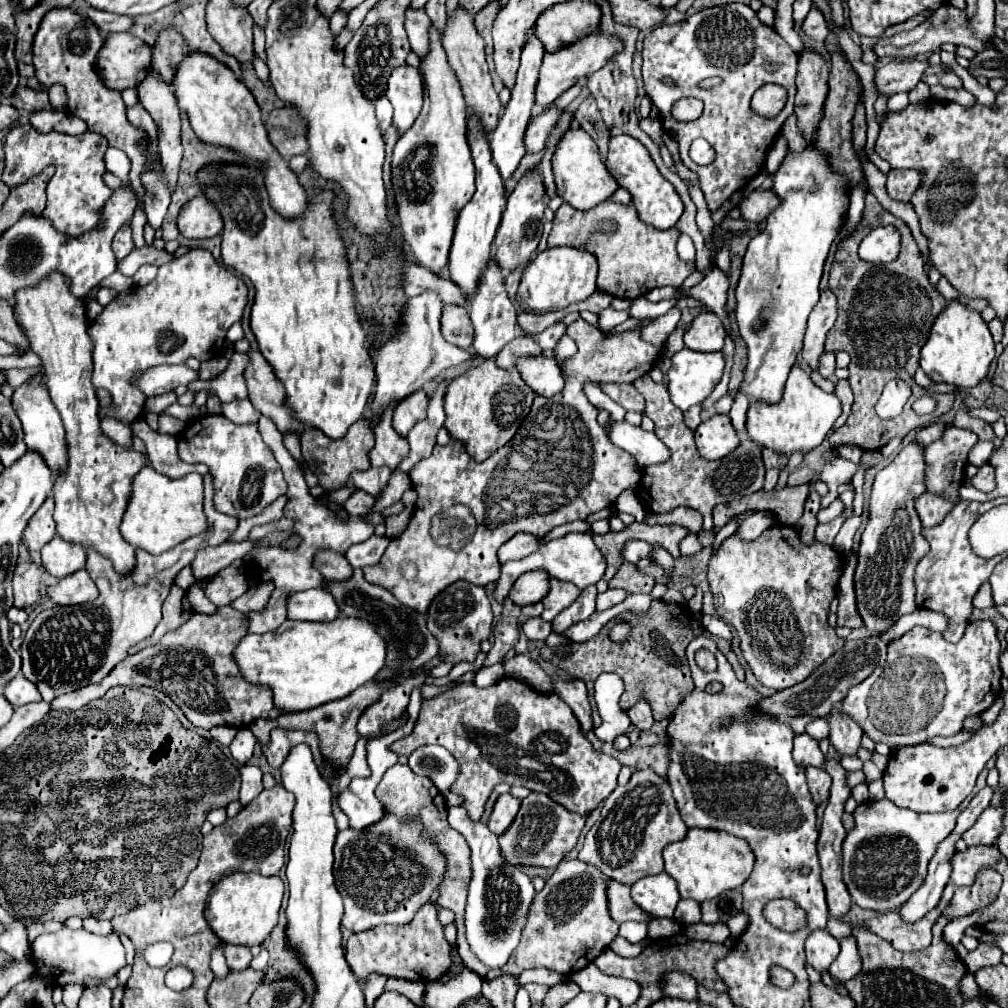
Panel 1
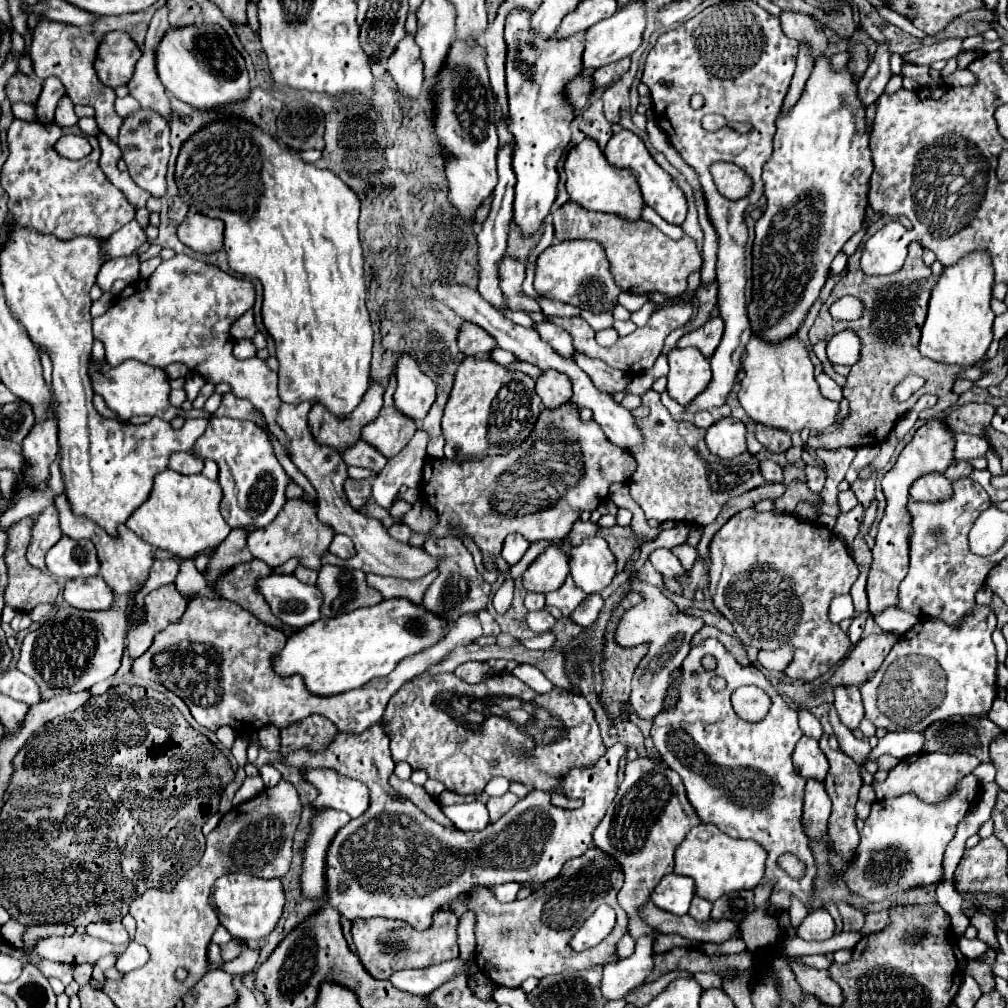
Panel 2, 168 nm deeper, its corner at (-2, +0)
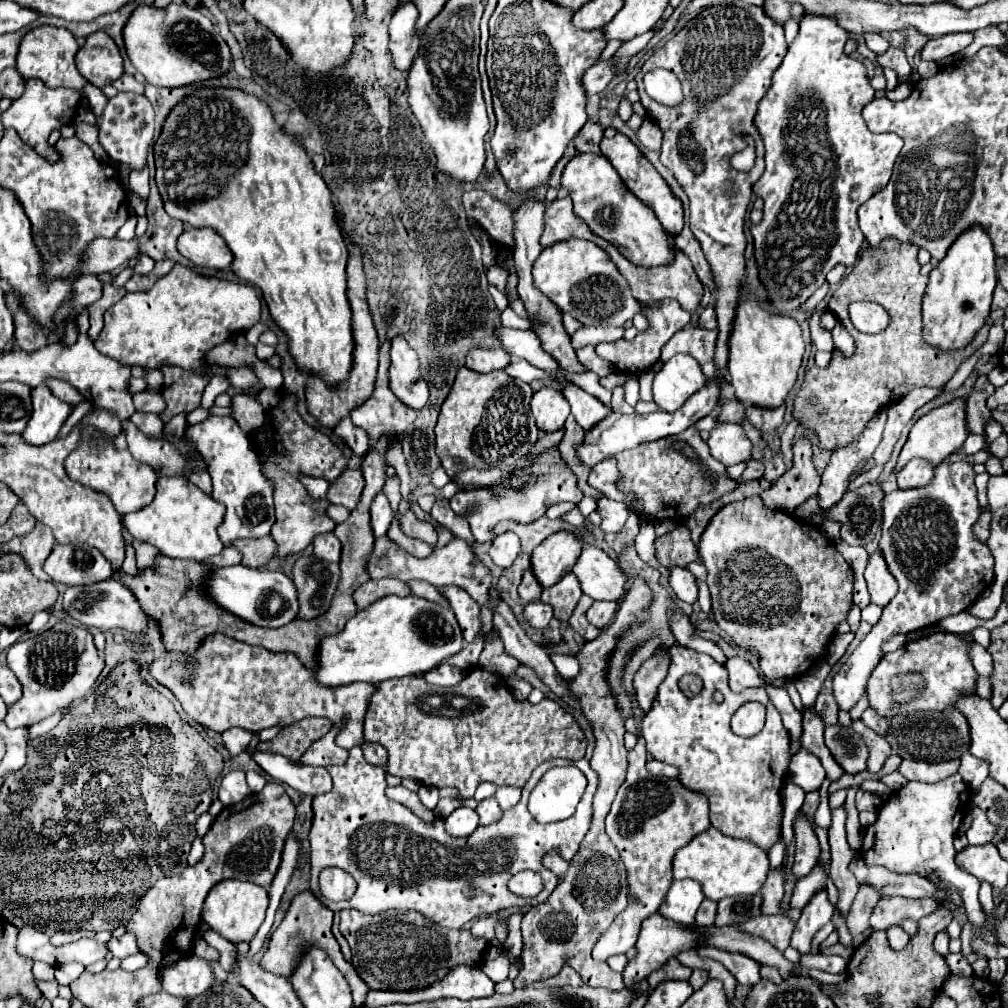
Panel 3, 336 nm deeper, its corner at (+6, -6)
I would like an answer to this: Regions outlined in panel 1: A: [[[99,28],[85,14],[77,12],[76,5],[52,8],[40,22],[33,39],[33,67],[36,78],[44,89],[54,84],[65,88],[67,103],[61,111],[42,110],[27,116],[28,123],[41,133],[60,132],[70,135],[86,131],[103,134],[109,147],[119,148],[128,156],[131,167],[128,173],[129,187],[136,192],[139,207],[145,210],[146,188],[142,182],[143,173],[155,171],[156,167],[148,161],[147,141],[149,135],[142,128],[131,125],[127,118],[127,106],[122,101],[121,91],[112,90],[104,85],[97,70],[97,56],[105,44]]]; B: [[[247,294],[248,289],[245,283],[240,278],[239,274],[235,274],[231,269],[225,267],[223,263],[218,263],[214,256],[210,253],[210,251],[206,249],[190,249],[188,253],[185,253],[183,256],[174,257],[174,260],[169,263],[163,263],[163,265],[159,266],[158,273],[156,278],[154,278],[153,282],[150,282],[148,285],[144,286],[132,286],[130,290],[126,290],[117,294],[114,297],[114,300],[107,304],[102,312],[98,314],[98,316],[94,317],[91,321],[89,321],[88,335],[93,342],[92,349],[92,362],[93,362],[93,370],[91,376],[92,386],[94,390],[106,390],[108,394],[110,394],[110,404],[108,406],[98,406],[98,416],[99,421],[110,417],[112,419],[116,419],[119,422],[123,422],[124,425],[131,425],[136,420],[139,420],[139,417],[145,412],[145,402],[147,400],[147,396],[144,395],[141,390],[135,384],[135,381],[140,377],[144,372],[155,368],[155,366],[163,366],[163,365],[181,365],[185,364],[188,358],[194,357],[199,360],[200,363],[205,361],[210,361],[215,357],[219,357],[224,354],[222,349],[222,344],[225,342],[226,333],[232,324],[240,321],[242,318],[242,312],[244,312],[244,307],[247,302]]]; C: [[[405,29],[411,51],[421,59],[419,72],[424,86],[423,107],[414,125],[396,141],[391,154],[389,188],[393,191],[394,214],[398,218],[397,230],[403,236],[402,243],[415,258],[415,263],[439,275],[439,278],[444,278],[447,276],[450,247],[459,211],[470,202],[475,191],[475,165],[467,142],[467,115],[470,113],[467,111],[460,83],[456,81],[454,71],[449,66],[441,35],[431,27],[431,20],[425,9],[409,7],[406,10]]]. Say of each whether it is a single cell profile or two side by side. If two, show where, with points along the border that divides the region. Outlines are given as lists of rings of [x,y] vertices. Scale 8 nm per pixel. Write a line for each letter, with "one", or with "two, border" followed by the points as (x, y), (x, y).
A: two, border (64, 109), (78, 117), (86, 125), (87, 130)
B: one
C: two, border (430, 26), (428, 29), (429, 50), (426, 55), (420, 58)

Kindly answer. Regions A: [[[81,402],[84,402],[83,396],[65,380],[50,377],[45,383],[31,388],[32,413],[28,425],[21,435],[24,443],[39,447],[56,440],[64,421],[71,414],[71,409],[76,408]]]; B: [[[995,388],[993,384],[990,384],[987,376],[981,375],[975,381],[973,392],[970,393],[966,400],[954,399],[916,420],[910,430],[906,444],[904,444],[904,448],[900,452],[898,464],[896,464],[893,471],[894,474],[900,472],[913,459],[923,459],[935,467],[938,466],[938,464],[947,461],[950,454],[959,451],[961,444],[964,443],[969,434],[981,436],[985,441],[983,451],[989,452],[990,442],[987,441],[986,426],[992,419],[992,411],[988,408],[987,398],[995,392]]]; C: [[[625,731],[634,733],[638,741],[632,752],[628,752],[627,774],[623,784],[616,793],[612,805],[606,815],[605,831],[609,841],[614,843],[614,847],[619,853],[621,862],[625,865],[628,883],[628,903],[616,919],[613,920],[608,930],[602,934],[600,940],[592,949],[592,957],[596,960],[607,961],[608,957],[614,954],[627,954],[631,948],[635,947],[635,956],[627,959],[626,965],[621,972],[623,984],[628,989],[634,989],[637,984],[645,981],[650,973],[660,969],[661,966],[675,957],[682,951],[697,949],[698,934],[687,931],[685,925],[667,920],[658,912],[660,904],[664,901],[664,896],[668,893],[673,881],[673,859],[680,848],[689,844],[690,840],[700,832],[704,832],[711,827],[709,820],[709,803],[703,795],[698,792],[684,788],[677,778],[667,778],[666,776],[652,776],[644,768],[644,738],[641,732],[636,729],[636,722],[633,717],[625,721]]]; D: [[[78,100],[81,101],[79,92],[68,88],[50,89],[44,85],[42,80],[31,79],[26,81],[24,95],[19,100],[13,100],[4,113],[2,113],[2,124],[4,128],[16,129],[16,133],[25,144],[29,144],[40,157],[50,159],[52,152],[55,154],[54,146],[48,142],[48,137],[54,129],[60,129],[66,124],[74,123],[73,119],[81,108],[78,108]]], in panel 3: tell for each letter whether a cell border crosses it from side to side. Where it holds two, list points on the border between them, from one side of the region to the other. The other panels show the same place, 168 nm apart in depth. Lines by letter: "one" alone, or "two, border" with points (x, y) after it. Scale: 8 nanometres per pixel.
A: two, border (45, 383), (56, 396), (65, 401), (71, 408)
B: two, border (965, 400), (965, 422), (969, 433)
C: two, border (657, 911), (648, 915), (641, 922), (639, 931), (636, 934), (635, 946)
D: one

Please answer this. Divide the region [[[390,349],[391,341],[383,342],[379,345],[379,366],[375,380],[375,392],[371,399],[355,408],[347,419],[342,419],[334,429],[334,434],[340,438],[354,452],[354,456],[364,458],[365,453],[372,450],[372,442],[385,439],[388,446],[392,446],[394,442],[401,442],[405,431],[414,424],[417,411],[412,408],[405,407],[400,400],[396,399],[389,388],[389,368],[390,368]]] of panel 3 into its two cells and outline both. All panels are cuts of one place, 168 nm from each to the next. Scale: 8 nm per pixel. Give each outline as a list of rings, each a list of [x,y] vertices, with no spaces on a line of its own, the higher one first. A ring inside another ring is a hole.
[[[391,341],[379,345],[379,366],[375,380],[375,392],[367,403],[355,408],[355,411],[352,411],[349,416],[354,425],[366,431],[371,442],[376,443],[378,440],[385,439],[387,447],[392,446],[394,442],[401,442],[405,431],[414,424],[414,420],[417,418],[417,411],[413,411],[412,408],[407,408],[404,404],[401,404],[400,400],[396,399],[396,396],[393,395],[389,388],[390,349]]]
[[[350,417],[342,419],[334,429],[334,434],[340,438],[354,452],[354,456],[358,458],[364,458],[365,453],[372,450],[372,442],[369,440],[369,436],[362,428],[358,428]]]

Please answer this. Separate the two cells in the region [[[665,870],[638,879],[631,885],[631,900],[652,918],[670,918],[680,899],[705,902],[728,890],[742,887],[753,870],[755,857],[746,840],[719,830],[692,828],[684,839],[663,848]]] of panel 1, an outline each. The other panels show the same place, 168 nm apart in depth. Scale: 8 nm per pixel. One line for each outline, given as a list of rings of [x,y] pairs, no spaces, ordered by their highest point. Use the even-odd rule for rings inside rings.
[[[692,828],[684,839],[663,848],[666,874],[677,883],[681,899],[705,902],[728,890],[742,887],[753,870],[755,857],[746,840],[719,830]]]
[[[661,872],[638,879],[631,885],[631,900],[652,918],[670,918],[681,899],[674,878]]]

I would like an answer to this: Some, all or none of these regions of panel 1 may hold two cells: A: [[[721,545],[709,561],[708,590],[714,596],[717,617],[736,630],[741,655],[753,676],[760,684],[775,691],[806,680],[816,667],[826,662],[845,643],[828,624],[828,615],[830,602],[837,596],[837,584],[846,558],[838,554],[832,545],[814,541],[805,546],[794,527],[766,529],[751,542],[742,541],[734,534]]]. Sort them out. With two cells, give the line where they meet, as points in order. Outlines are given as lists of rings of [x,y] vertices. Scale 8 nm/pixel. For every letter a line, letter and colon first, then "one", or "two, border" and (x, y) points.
A: one

